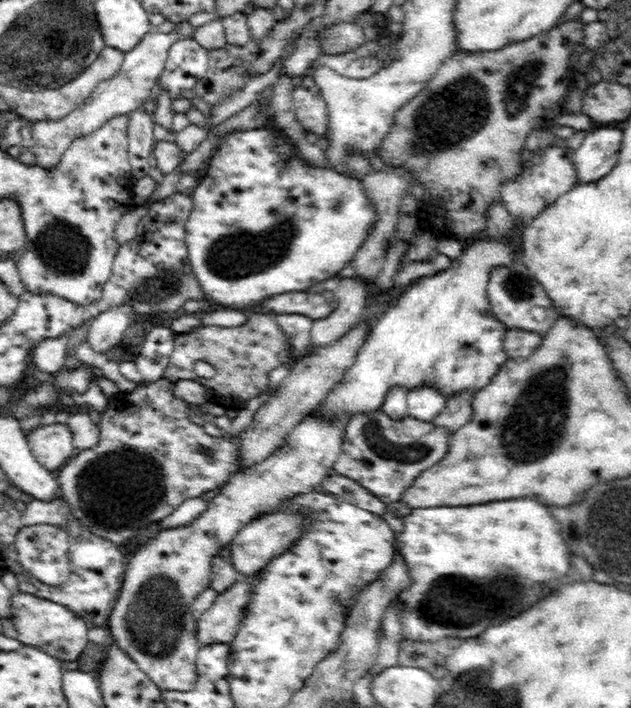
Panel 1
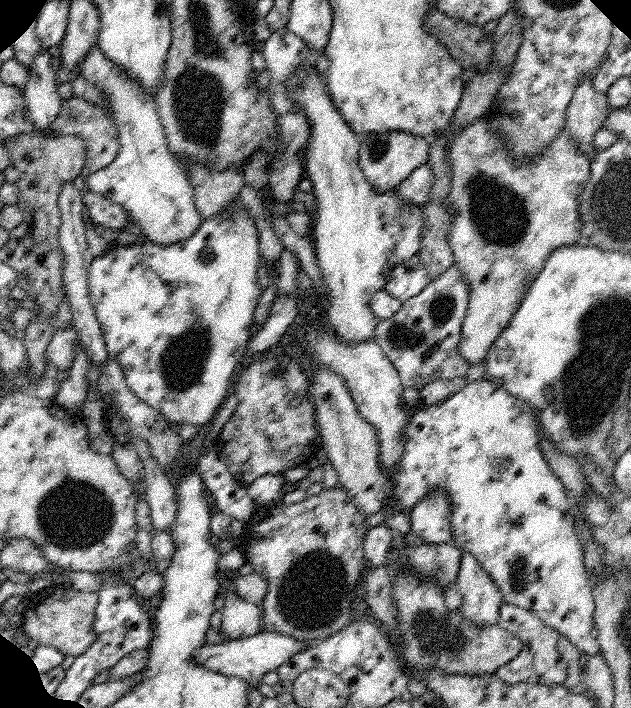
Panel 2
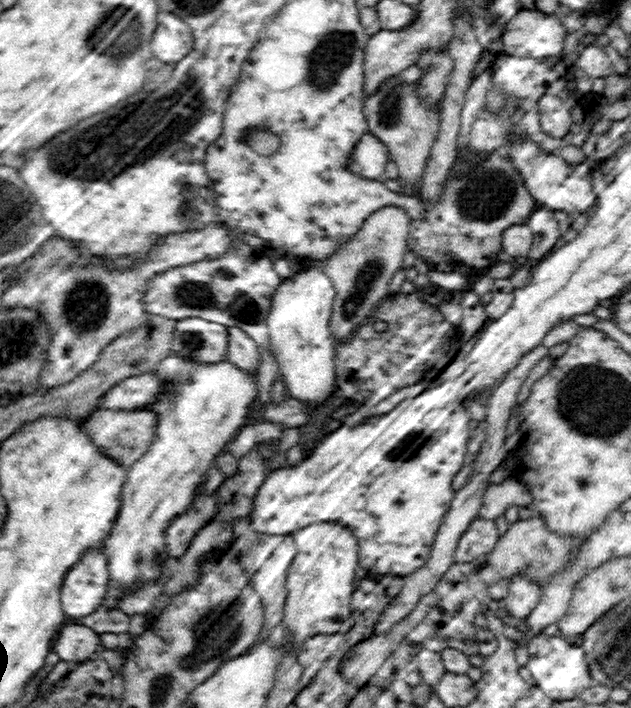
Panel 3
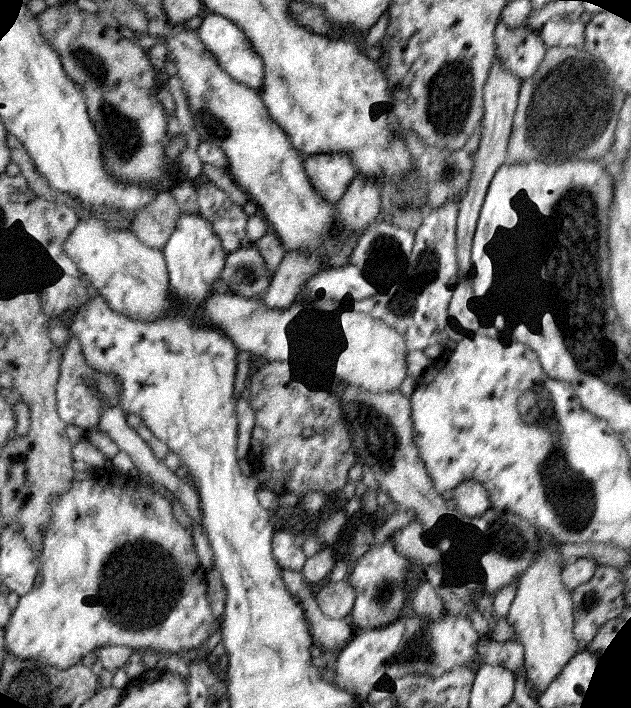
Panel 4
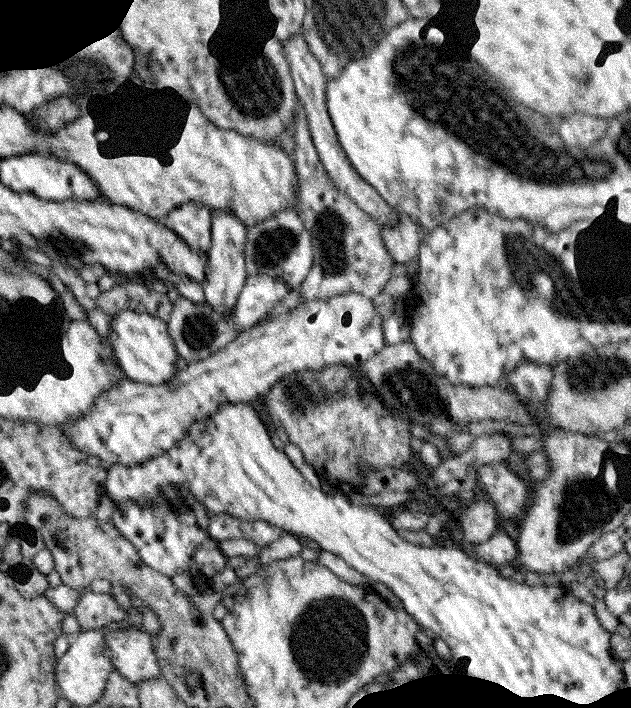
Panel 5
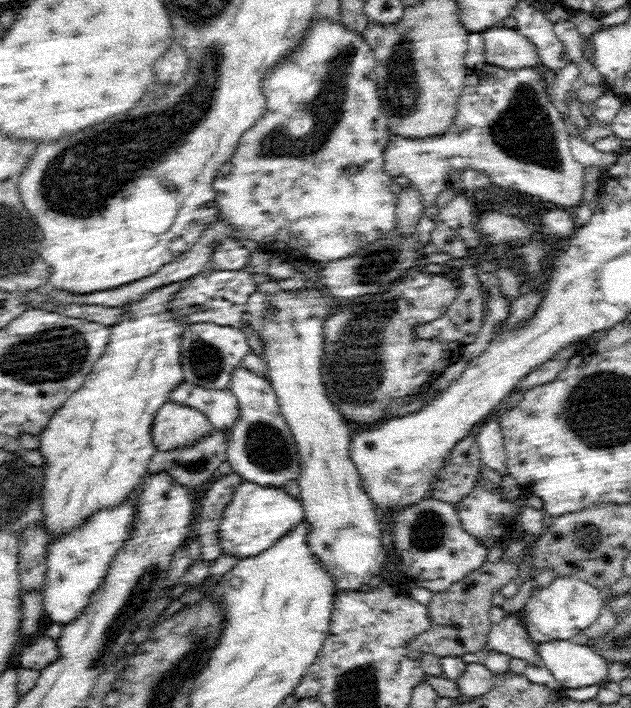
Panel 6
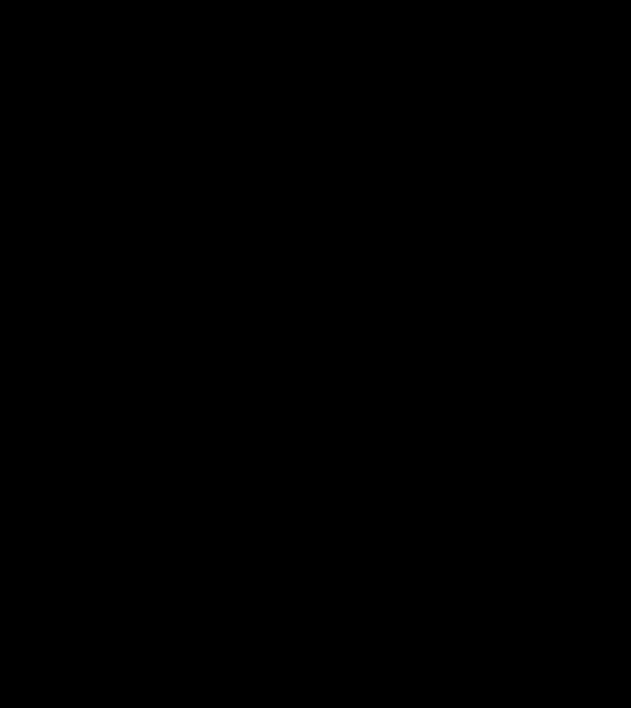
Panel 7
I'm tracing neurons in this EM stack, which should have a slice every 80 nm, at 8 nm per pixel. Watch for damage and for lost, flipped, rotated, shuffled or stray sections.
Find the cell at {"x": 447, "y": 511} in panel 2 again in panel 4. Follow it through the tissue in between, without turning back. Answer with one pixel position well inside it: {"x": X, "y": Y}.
{"x": 472, "y": 500}

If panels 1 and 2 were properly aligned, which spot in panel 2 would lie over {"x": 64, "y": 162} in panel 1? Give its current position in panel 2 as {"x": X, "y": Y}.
{"x": 4, "y": 456}

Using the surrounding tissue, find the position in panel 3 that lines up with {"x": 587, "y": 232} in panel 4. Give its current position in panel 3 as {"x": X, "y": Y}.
{"x": 74, "y": 143}

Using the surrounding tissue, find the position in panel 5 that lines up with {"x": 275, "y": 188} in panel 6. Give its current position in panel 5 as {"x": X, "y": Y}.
{"x": 478, "y": 275}

